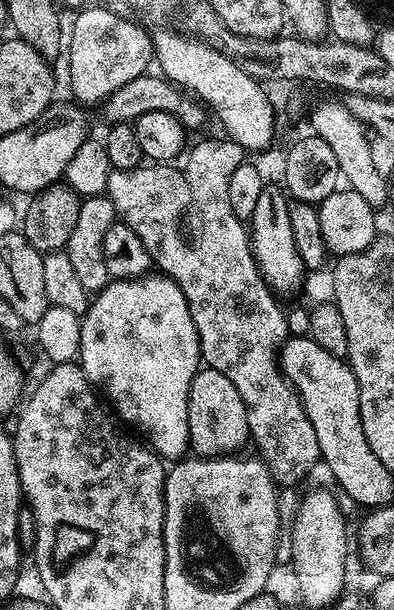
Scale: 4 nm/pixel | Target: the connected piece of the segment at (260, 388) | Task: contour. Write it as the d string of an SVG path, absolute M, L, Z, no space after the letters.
M209 228L201 230L203 234L195 246L195 252L189 252L183 258L171 258L171 262L162 262L160 269L166 277L172 278L189 306L197 336L202 361L221 376L233 380L233 388L241 392L241 400L247 406L247 429L253 442L263 449L262 461L270 467L275 480L283 487L299 482L315 465L320 465L317 432L309 424L309 416L303 411L303 405L297 394L289 387L277 363L276 350L288 337L287 315L284 307L279 307L276 295L269 287L267 280L259 272L255 252L251 249L249 232L237 232L229 228Z

